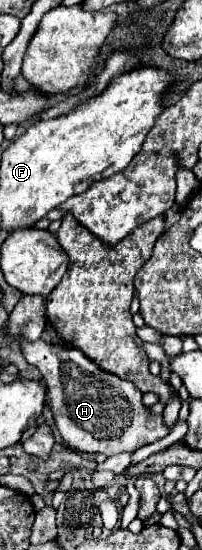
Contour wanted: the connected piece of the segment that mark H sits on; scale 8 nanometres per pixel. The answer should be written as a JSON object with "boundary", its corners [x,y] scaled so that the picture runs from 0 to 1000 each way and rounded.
{"boundary":[[[218,618],[99,622],[99,629],[129,655],[208,676],[277,778],[307,804],[347,815],[564,829],[584,822],[663,822],[673,815],[772,804],[842,785],[802,771],[802,756],[723,749],[703,738],[703,716],[663,698],[505,673],[406,636],[356,629],[277,629]]]}

